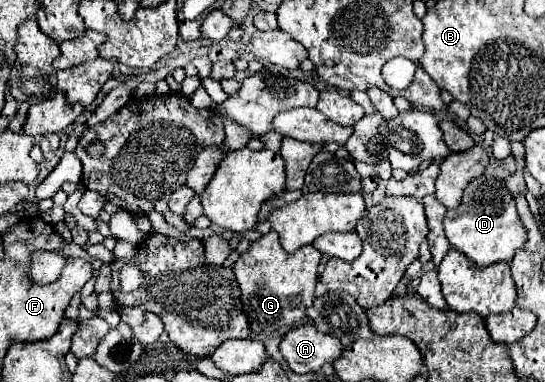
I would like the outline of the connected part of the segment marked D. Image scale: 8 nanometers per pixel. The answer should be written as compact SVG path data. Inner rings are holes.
M487 175L469 183L463 201L459 207L447 211L443 225L451 247L465 253L465 257L479 267L487 267L497 261L511 261L517 249L525 243L525 229L517 217L511 193L499 179Z

